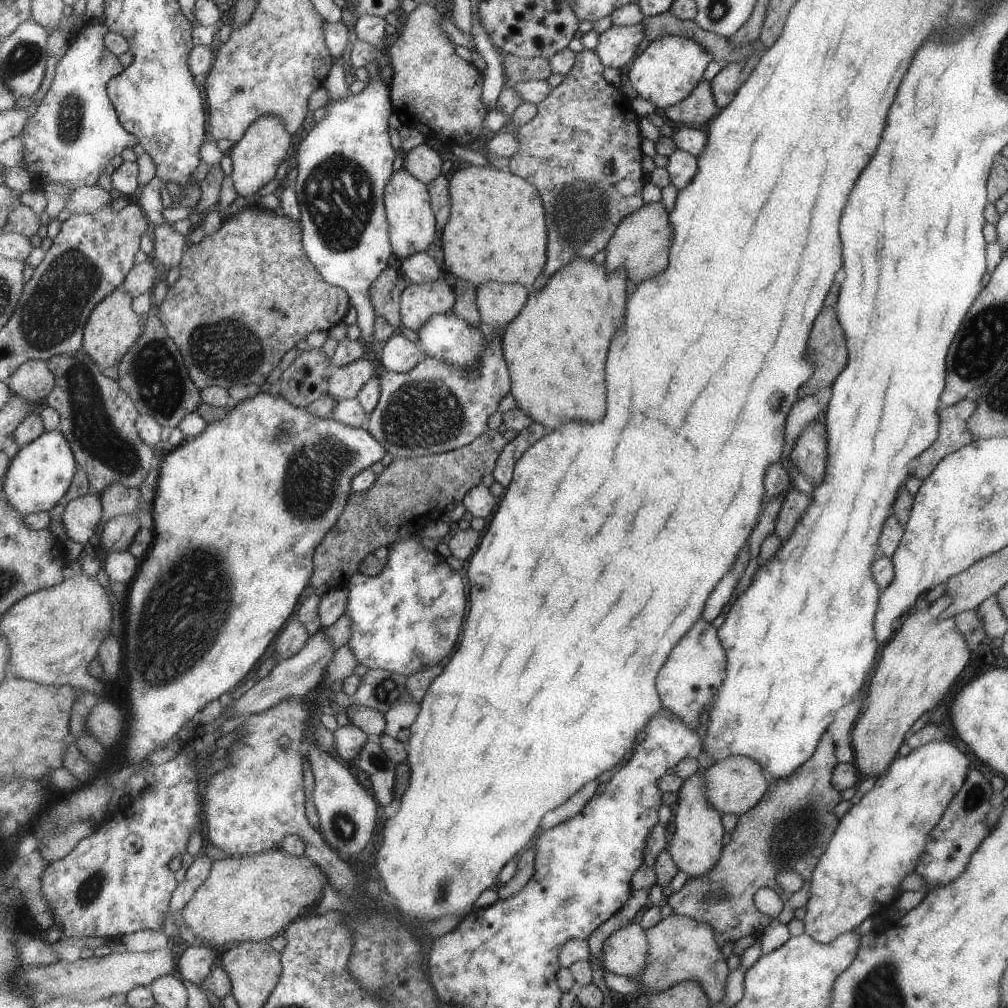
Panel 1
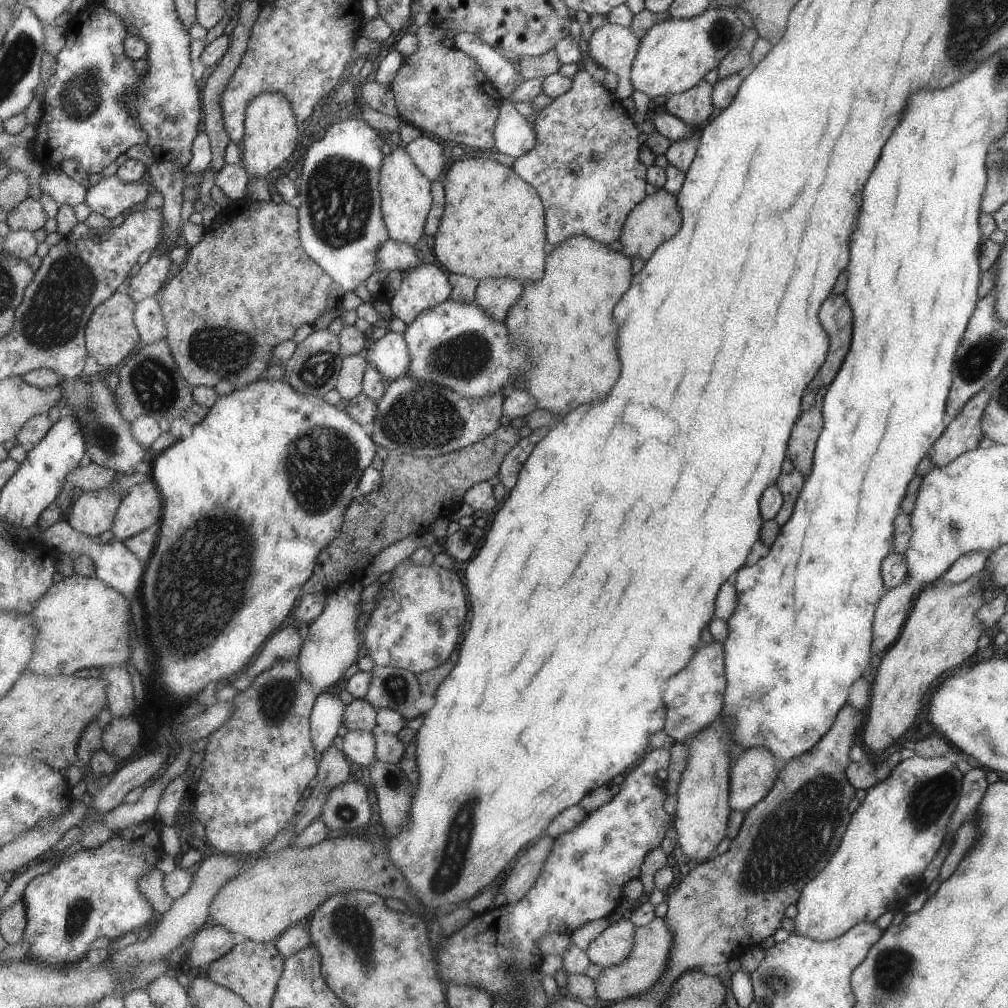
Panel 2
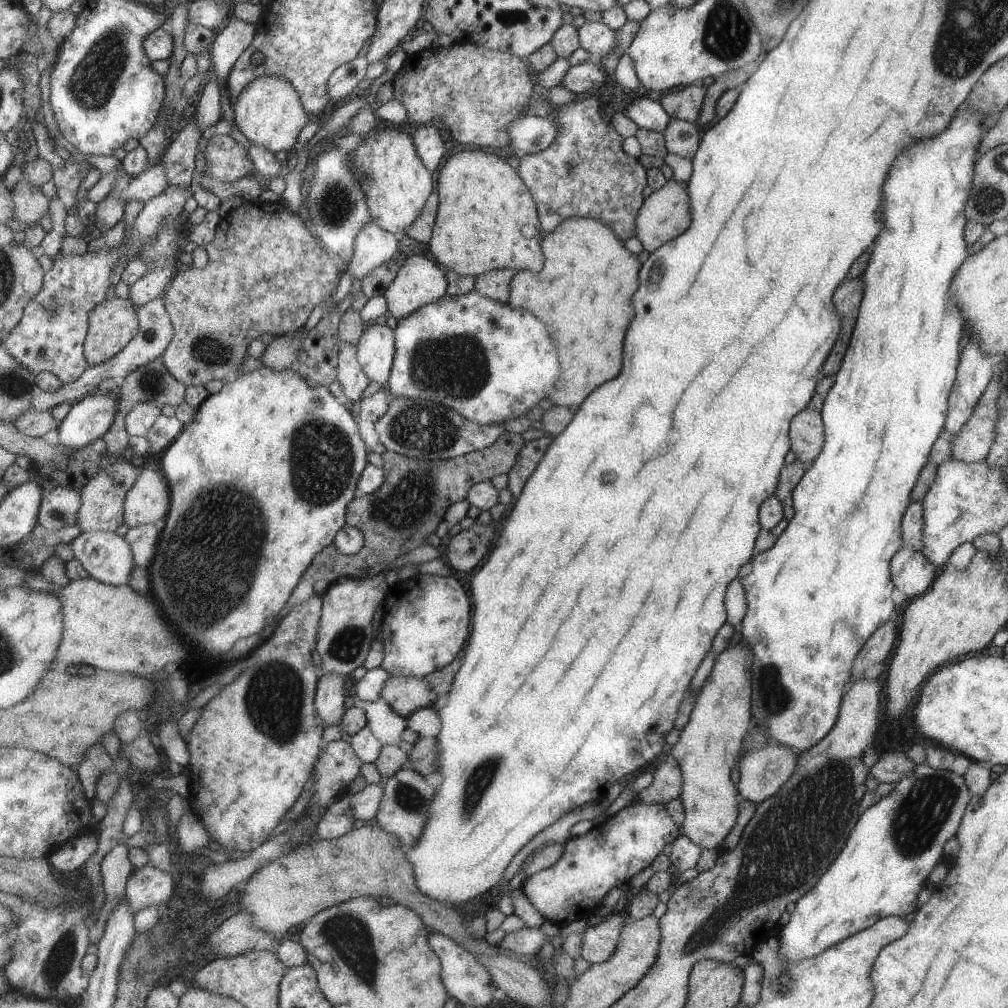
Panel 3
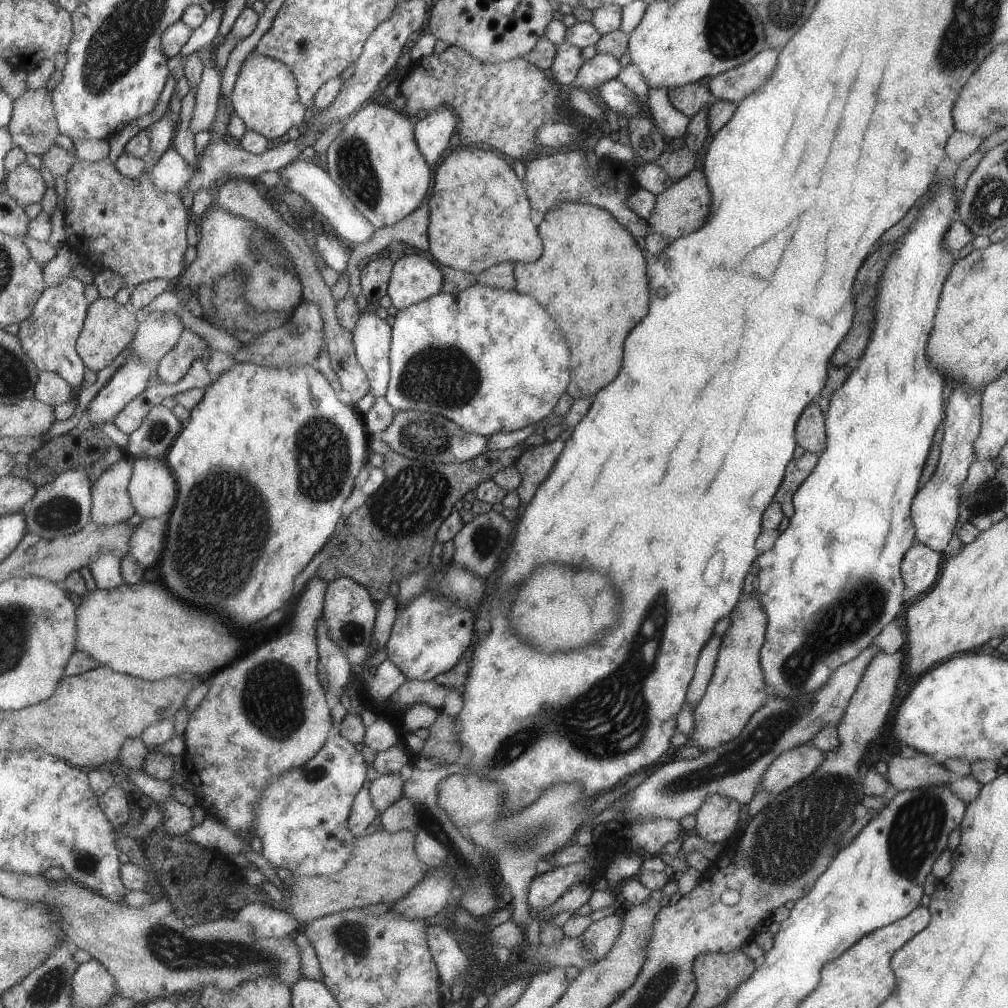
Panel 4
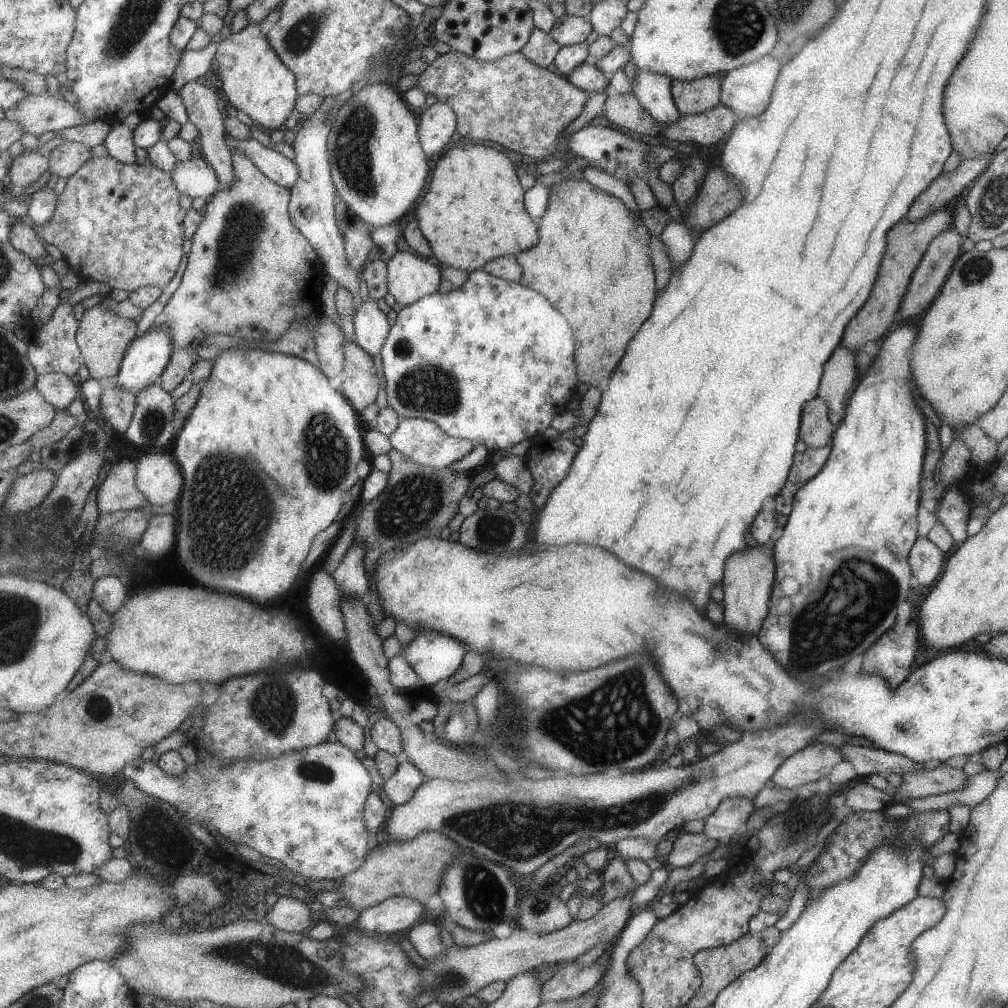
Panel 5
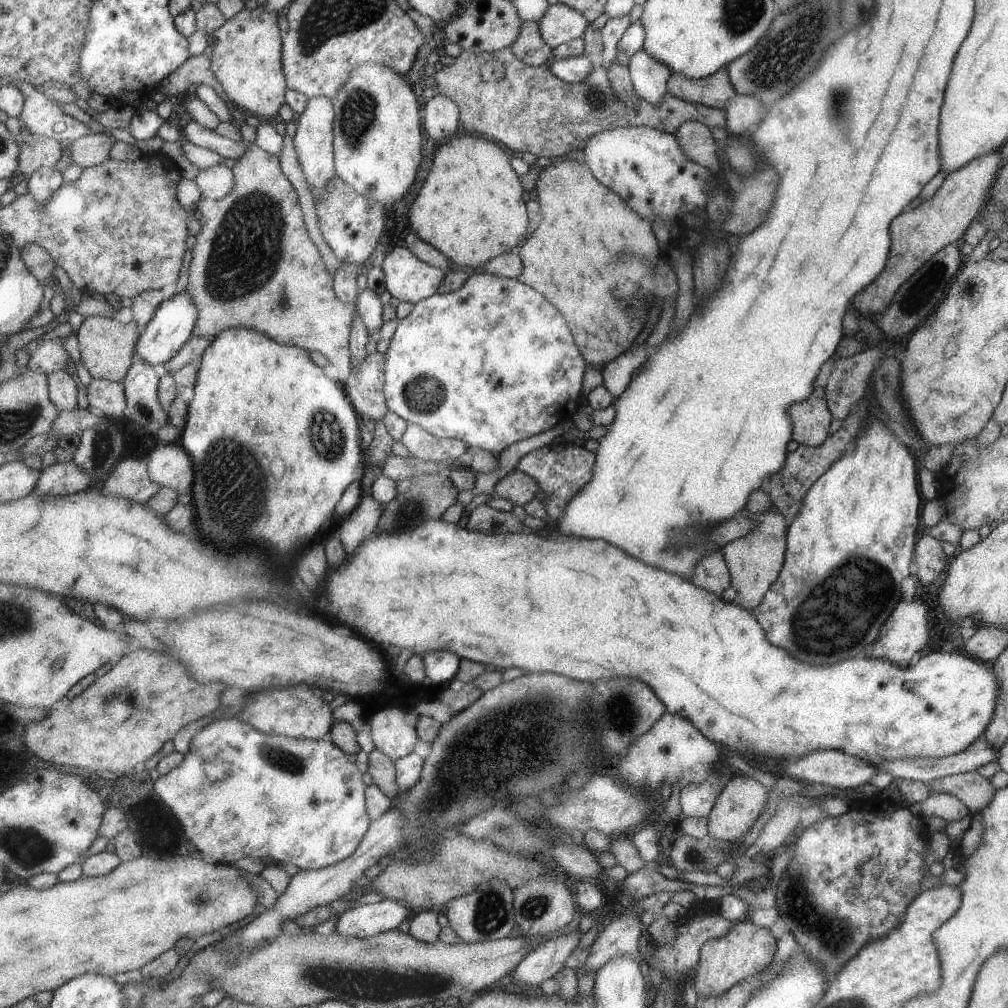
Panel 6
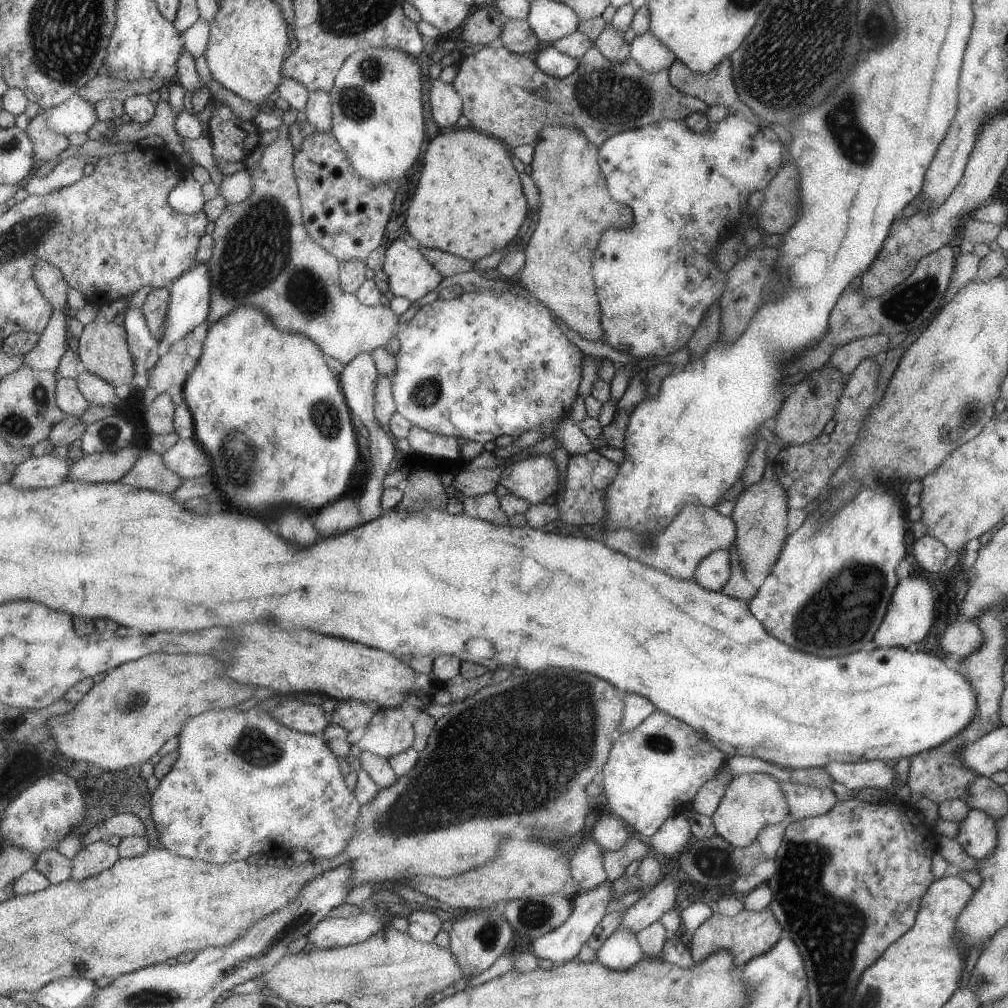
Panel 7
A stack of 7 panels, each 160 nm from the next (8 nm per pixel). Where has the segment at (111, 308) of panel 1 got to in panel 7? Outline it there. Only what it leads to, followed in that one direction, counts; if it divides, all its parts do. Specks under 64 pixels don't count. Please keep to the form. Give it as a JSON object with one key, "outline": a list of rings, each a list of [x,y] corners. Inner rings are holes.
{"outline":[[[92,322],[84,326],[84,331],[79,339],[79,356],[82,361],[82,369],[111,382],[118,387],[121,384],[129,385],[133,382],[134,358],[130,352],[128,333],[124,325],[117,322],[97,324]]]}

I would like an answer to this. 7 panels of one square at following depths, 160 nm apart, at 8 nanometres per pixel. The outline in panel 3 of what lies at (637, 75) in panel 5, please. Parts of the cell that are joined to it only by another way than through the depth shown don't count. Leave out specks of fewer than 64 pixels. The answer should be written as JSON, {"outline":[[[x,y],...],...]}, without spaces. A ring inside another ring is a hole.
{"outline":[[[670,118],[661,134],[667,152],[691,160],[699,144],[699,130],[695,124],[678,118]]]}

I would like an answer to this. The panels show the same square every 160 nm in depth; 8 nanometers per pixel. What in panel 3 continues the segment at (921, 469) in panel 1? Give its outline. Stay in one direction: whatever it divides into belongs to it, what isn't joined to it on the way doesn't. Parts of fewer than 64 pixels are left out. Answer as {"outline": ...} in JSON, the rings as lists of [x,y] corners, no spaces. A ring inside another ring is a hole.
{"outline":[[[993,377],[982,396],[978,398],[971,418],[964,423],[957,435],[947,438],[950,458],[964,463],[983,461],[995,438],[999,398],[999,382]]]}

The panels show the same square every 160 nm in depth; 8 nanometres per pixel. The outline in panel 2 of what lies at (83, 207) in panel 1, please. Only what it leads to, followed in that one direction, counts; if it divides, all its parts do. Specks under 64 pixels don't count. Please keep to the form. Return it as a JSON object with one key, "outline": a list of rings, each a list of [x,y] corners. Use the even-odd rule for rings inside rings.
{"outline":[[[115,173],[91,186],[85,203],[95,212],[113,220],[132,206],[144,203],[147,194],[152,192],[151,183],[148,178],[128,183]]]}

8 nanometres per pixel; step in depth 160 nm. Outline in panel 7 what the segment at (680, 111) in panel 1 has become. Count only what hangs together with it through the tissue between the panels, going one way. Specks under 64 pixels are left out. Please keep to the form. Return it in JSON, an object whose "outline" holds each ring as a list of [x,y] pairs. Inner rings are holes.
{"outline":[[[729,57],[723,58],[718,66],[705,74],[691,72],[685,64],[675,60],[668,69],[668,74],[675,90],[701,100],[708,108],[721,104],[728,109],[740,101],[734,88]]]}

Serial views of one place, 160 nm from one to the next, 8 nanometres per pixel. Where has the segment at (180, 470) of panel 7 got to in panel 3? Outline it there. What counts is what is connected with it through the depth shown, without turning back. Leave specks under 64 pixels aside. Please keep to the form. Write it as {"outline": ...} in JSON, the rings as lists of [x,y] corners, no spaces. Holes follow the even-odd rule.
{"outline":[[[146,465],[126,494],[125,520],[132,529],[156,523],[170,513],[172,492],[162,469]]]}

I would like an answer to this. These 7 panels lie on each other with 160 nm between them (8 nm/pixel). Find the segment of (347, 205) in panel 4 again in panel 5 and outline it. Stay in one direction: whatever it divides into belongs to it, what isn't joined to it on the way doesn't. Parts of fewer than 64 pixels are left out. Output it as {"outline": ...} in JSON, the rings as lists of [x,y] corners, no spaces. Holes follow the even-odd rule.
{"outline":[[[225,136],[225,143],[233,151],[246,154],[271,180],[281,186],[292,189],[299,180],[299,165],[284,154],[259,143],[259,140],[239,140],[233,136]]]}

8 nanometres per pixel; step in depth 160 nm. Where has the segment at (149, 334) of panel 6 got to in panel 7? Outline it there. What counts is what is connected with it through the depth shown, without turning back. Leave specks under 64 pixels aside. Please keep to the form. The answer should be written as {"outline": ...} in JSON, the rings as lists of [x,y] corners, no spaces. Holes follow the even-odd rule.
{"outline":[[[196,264],[183,277],[169,286],[171,299],[169,310],[167,310],[167,320],[165,320],[165,334],[159,340],[159,344],[164,350],[168,346],[183,339],[187,334],[193,332],[199,324],[208,320],[211,311],[211,274],[209,274],[209,264]]]}

